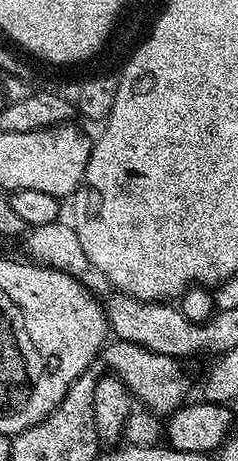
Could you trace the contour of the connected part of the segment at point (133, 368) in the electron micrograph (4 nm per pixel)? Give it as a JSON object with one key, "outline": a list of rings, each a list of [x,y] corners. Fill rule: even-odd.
{"outline":[[[113,338],[105,342],[103,351],[98,356],[99,362],[105,363],[107,370],[128,387],[133,400],[143,405],[148,411],[160,417],[167,417],[177,411],[189,398],[188,379],[184,376],[181,360],[170,355],[154,353],[142,345],[134,345],[125,339]]]}

